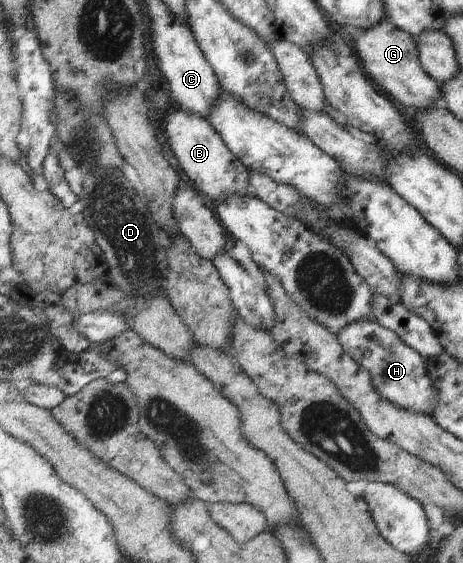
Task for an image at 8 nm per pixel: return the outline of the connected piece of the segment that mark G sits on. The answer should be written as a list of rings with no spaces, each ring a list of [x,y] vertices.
[[[383,18],[377,24],[353,35],[354,50],[363,61],[366,72],[371,74],[373,82],[385,90],[390,99],[397,100],[409,110],[426,109],[433,105],[446,108],[440,84],[423,70],[418,59],[415,38],[410,34],[399,30],[388,18]]]

